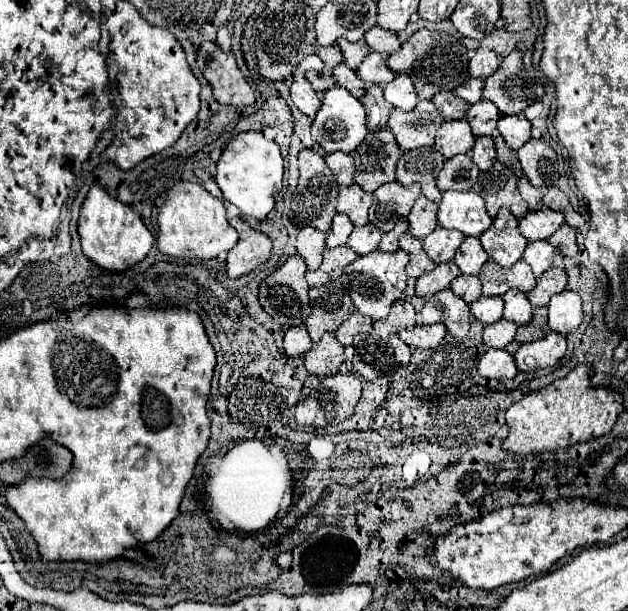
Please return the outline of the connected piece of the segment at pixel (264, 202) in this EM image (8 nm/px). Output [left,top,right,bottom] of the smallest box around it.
[216,132,282,220]

